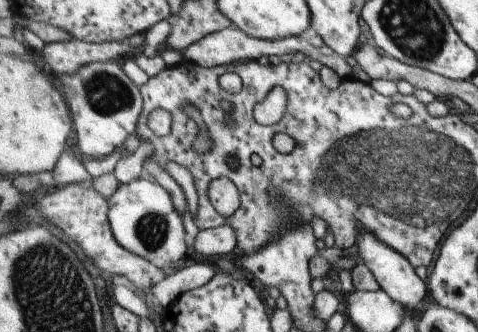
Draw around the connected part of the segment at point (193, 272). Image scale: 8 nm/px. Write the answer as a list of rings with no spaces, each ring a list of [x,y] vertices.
[[[196,263],[182,268],[171,276],[166,276],[162,283],[154,287],[154,295],[164,307],[170,307],[181,295],[187,291],[204,287],[216,275],[212,265]]]

